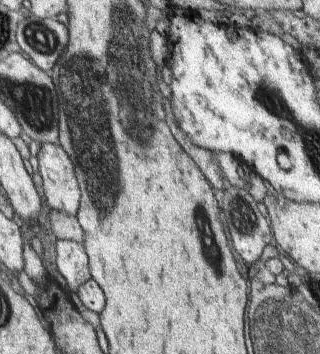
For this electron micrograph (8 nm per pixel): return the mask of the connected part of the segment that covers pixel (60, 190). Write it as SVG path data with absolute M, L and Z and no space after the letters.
M44 143L37 154L43 178L46 205L51 210L76 216L81 203L81 188L76 180L74 164L60 144Z

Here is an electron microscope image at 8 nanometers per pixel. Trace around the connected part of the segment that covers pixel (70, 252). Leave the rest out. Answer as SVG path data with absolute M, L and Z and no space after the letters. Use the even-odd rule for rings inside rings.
M59 240L57 246L57 270L66 279L70 296L75 298L75 290L91 278L89 258L83 243Z

